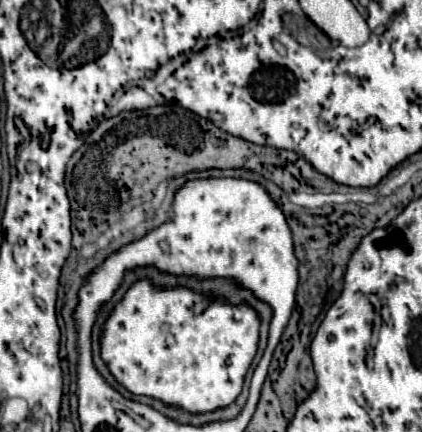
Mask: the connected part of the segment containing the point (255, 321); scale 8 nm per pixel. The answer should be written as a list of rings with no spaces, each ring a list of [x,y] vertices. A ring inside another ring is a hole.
[[[151,279],[135,281],[123,299],[113,307],[101,333],[101,359],[111,375],[133,395],[145,395],[163,401],[165,405],[179,407],[191,415],[209,413],[229,407],[241,393],[245,373],[253,363],[259,347],[259,313],[247,305],[231,305],[223,297],[207,299],[207,307],[195,315],[193,305],[203,301],[203,295],[189,287],[157,287]]]

